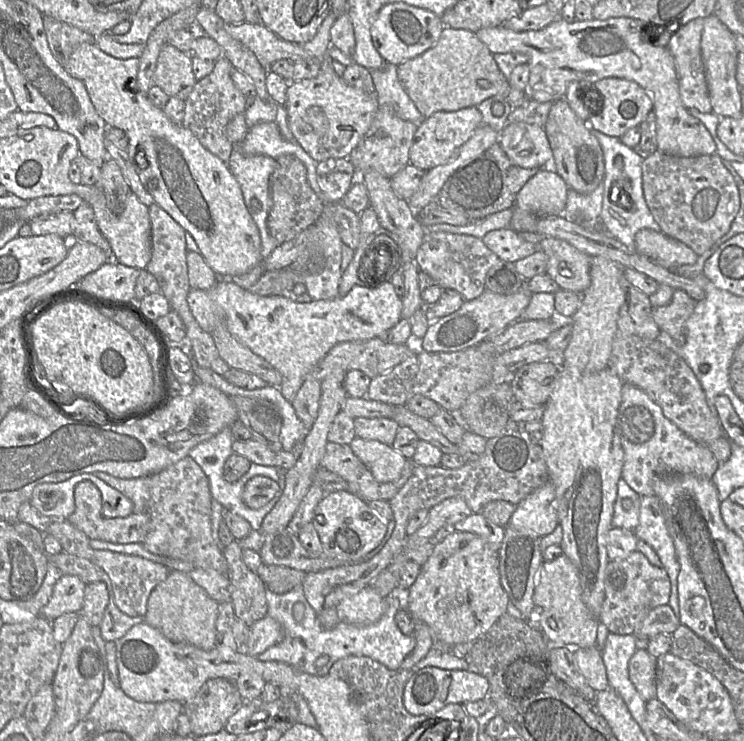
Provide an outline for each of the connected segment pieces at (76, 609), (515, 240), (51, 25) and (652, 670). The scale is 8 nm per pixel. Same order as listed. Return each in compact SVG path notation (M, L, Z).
M62 575L55 583L52 596L40 615L53 621L65 613L81 613L86 584L78 577Z
M510 227L490 231L481 239L501 260L512 263L539 251L538 244L524 240Z
M43 15L43 26L50 50L61 63L83 43L95 43L94 36L72 25Z
M640 647L629 662L630 680L645 701L656 698L656 667L657 659L645 647Z

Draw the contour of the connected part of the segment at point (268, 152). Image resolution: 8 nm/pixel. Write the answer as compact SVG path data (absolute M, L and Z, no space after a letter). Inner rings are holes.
M276 121L258 123L249 129L245 139L238 145L238 148L246 155L265 155L277 159L280 155L291 154L297 157L305 166L308 183L314 193L323 201L324 196L317 180L317 161L306 153L295 141L285 138L280 131Z

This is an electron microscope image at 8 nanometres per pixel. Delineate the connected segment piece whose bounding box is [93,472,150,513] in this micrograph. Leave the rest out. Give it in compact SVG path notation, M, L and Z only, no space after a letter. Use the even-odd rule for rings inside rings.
M93 472L93 474L129 498L134 505L133 513L146 511L147 502L150 497L150 476L120 479L104 472Z

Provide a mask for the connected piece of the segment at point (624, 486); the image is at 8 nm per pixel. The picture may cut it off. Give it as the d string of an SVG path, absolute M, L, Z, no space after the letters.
M621 477L612 518L613 528L634 530L639 523L641 497Z

